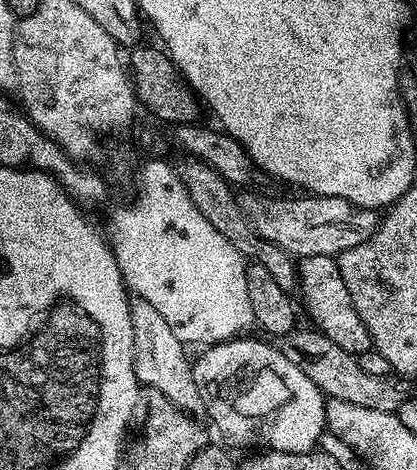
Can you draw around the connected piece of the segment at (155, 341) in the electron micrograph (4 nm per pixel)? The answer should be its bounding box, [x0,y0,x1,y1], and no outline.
[128,300,206,417]

